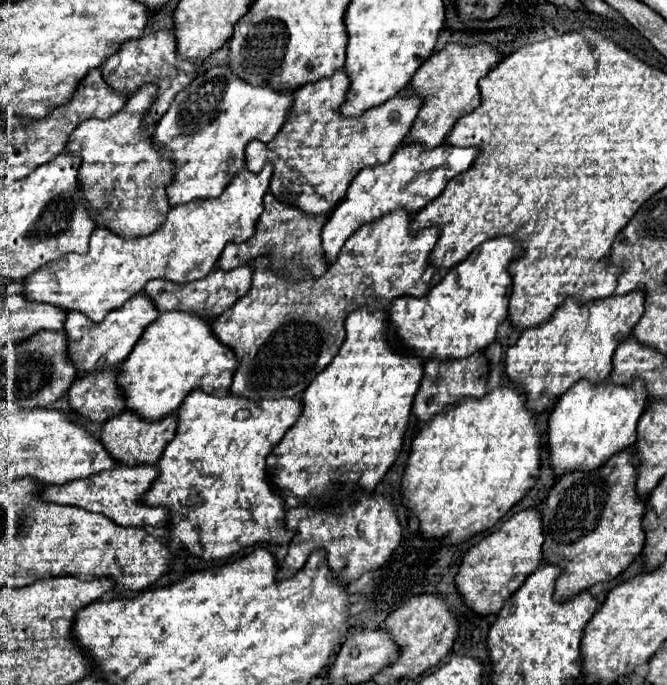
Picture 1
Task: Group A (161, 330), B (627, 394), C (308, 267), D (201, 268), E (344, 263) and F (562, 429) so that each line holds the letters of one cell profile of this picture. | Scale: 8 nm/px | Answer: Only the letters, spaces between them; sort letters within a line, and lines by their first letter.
A
B F
C
D
E

